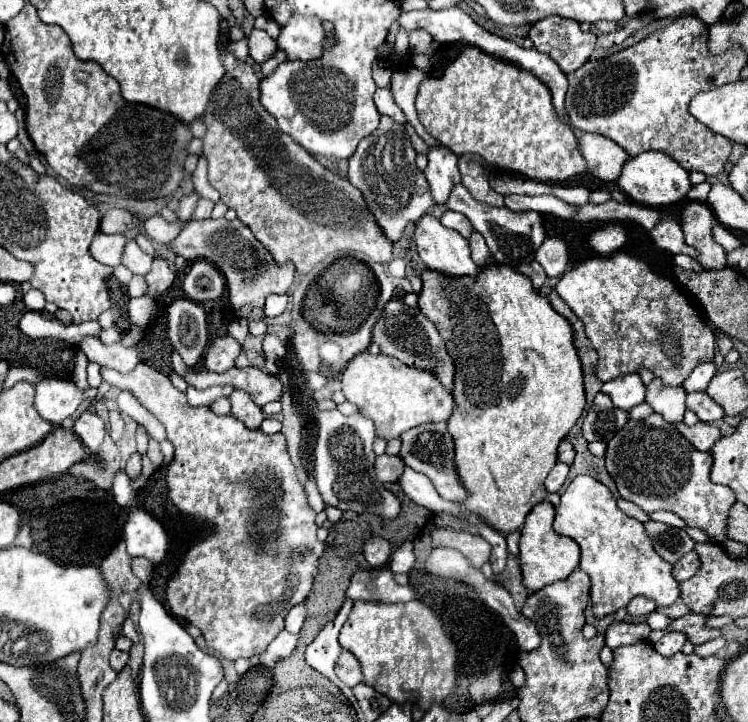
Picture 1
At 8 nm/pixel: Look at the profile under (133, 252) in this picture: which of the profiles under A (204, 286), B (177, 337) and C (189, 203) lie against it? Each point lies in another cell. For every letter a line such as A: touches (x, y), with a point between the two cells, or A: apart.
A: apart
B: apart
C: apart

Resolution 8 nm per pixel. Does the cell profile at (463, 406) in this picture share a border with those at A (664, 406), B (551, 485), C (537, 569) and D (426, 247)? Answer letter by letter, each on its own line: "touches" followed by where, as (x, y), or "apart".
A: apart
B: touches (546, 476)
C: touches (530, 511)
D: touches (453, 275)

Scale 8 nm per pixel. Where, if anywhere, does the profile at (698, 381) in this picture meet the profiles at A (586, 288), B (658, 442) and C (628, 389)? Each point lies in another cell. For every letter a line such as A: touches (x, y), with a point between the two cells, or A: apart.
A: touches (694, 366)
B: apart
C: apart

